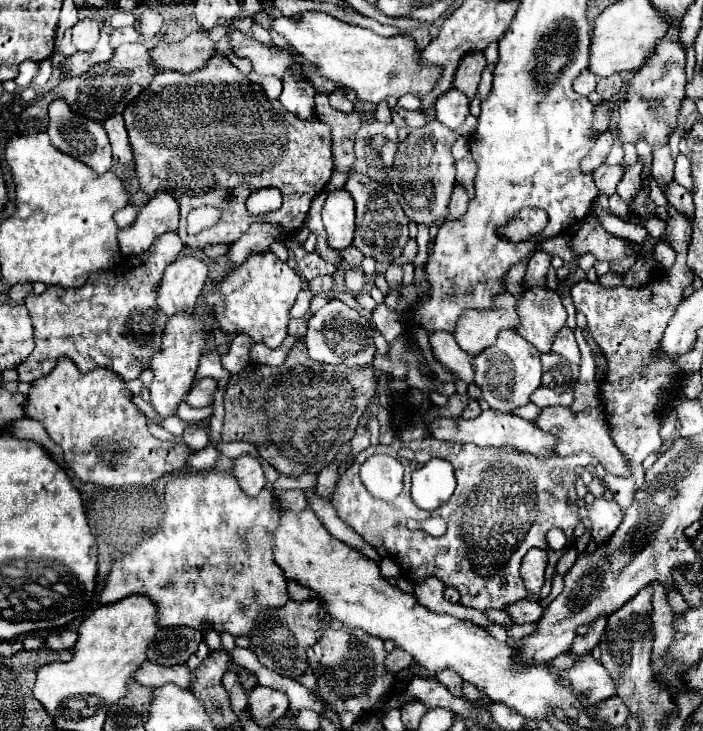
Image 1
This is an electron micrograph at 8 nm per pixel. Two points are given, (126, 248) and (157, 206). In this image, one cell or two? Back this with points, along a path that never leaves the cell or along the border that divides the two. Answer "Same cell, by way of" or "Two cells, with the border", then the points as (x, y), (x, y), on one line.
Same cell, by way of (145, 229)

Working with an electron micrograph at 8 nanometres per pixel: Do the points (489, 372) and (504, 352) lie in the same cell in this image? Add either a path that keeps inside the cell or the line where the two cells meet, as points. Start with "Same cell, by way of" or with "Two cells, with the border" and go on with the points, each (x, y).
Same cell, by way of (497, 363)

